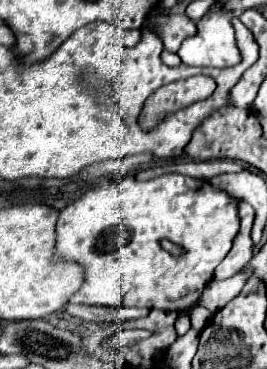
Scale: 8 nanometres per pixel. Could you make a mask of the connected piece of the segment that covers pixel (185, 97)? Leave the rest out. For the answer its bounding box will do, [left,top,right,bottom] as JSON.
[140,75,216,129]

